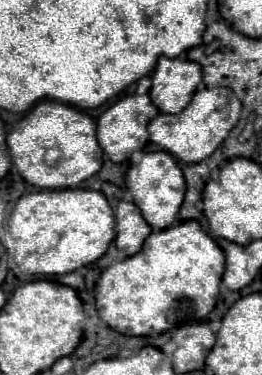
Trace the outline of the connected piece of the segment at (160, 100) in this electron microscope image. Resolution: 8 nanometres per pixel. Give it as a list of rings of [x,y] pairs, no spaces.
[[[160,57],[158,65],[156,65],[154,73],[152,73],[152,81],[154,81],[154,85],[149,91],[149,96],[154,101],[154,105],[164,113],[178,113],[190,103],[192,95],[200,87],[202,69],[200,69],[198,63],[192,63],[192,61],[182,61],[178,57],[174,57],[174,59]]]

